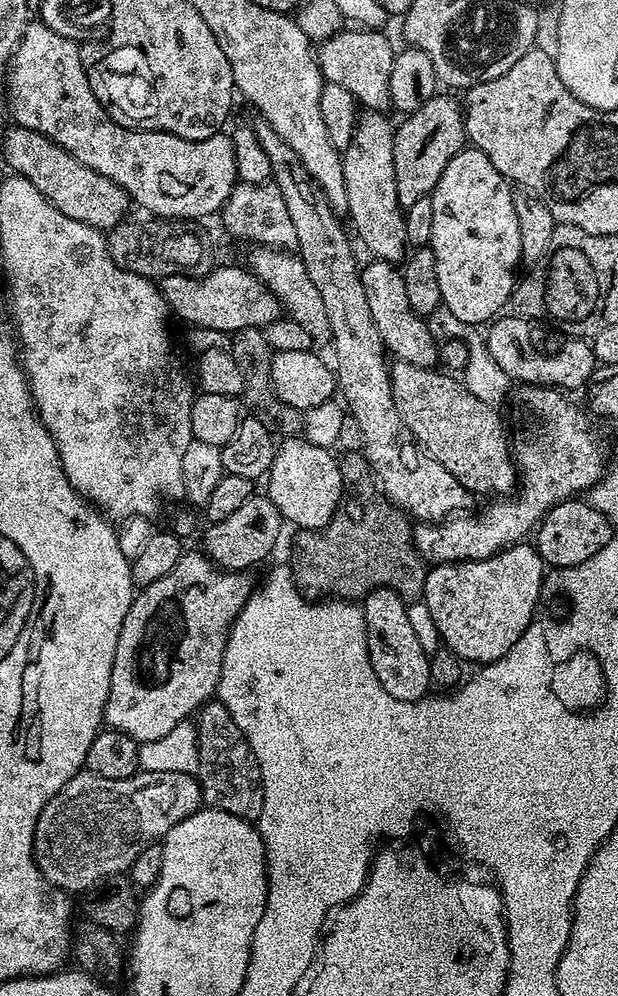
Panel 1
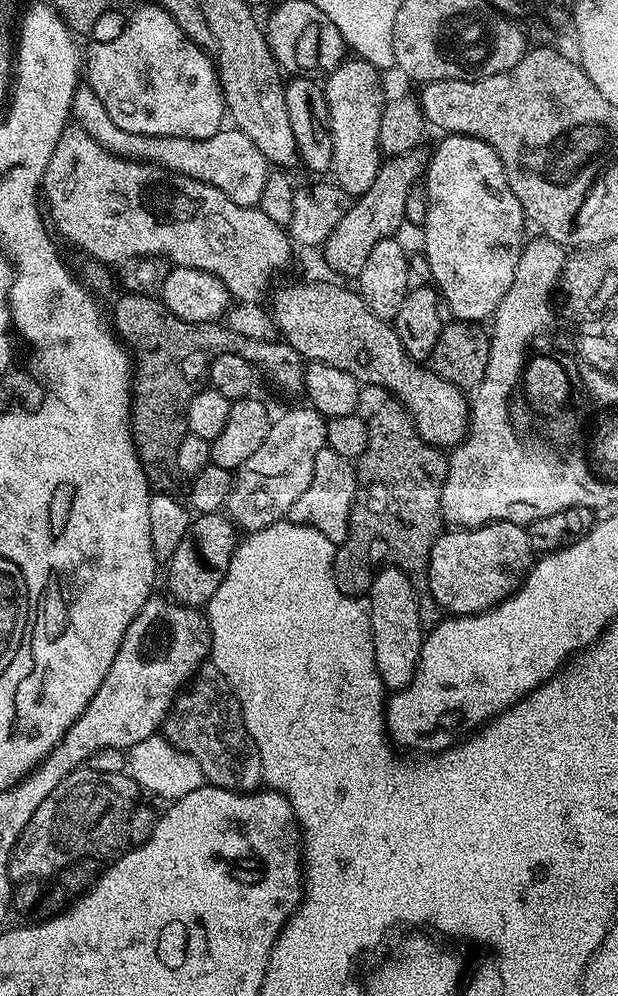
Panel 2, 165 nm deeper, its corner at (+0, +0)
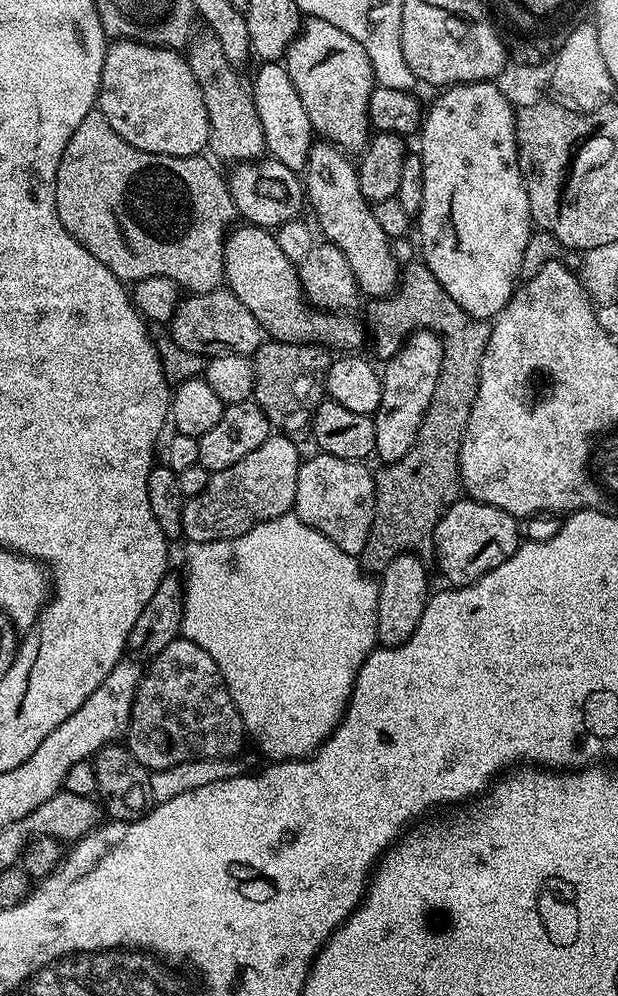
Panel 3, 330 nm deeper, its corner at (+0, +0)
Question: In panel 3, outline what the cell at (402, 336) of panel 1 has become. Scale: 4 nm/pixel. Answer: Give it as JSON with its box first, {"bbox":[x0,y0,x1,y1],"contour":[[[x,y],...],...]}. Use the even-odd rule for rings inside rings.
{"bbox":[302,142,398,298],"contour":[[[327,142],[313,143],[308,165],[302,173],[306,204],[316,215],[315,227],[324,231],[323,239],[346,254],[356,284],[368,298],[389,296],[398,283],[398,263],[392,253],[390,238],[378,226],[378,218],[359,189],[359,174],[353,157],[343,148]]]}

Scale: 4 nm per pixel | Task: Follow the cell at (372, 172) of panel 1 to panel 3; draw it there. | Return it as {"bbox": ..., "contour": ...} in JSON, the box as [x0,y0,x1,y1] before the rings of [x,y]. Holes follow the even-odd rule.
{"bbox":[286,18,374,154],"contour":[[[308,18],[287,50],[286,67],[294,90],[298,90],[298,98],[302,98],[302,106],[306,106],[313,133],[349,154],[359,153],[370,139],[368,103],[374,87],[366,50],[362,50],[346,30],[338,30],[338,26],[330,26],[330,22]]]}

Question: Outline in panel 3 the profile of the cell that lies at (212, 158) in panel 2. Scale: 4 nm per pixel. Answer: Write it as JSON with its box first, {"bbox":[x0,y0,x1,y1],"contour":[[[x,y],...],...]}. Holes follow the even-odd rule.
{"bbox":[227,158,306,230],"contour":[[[261,158],[251,162],[240,162],[235,165],[232,173],[227,173],[228,189],[237,213],[247,223],[257,228],[275,230],[280,225],[297,219],[301,215],[300,207],[306,204],[306,193],[302,180],[297,173],[282,166],[282,162],[271,158]]]}

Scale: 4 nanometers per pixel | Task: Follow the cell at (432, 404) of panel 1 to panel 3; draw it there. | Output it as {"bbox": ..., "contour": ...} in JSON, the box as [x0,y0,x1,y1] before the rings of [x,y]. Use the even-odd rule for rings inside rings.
{"bbox":[224,223,366,350],"contour":[[[245,223],[243,227],[233,227],[224,241],[224,284],[258,318],[265,333],[273,341],[319,344],[329,350],[360,350],[366,344],[365,325],[352,314],[314,310],[304,295],[297,265],[278,250],[275,235],[254,224]]]}

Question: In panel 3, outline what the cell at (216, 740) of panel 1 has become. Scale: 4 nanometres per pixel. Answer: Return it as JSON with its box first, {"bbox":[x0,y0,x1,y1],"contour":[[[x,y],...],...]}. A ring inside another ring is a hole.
{"bbox":[126,638,246,772],"contour":[[[177,638],[158,655],[151,657],[149,668],[143,669],[136,697],[132,703],[132,717],[126,733],[126,747],[142,762],[142,766],[157,772],[191,760],[226,760],[246,744],[244,723],[230,698],[230,690],[214,666],[214,658],[194,642]]]}

